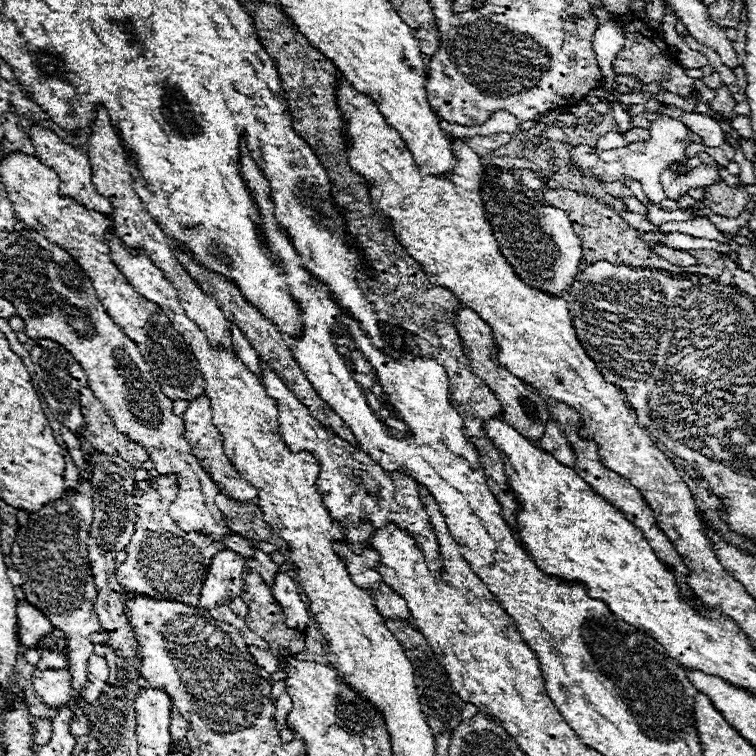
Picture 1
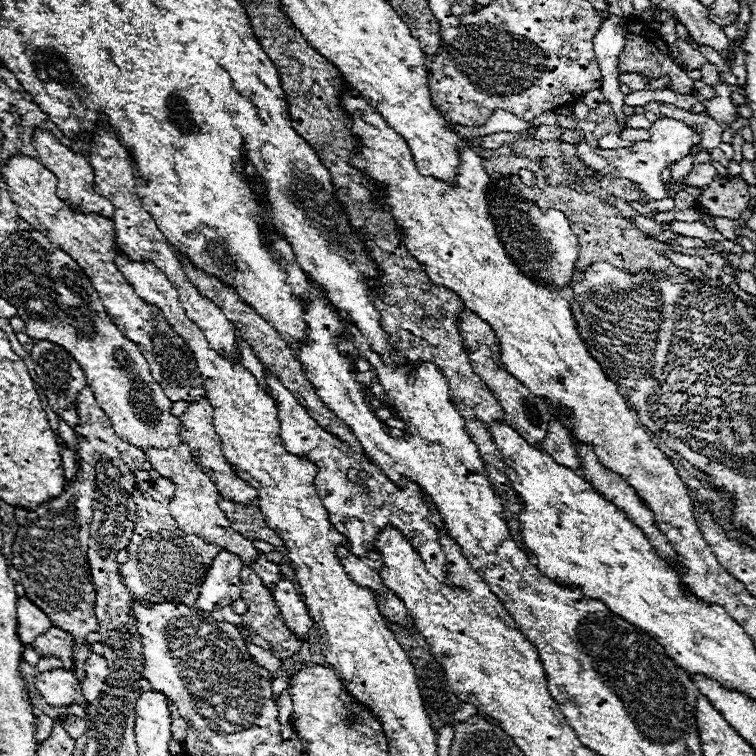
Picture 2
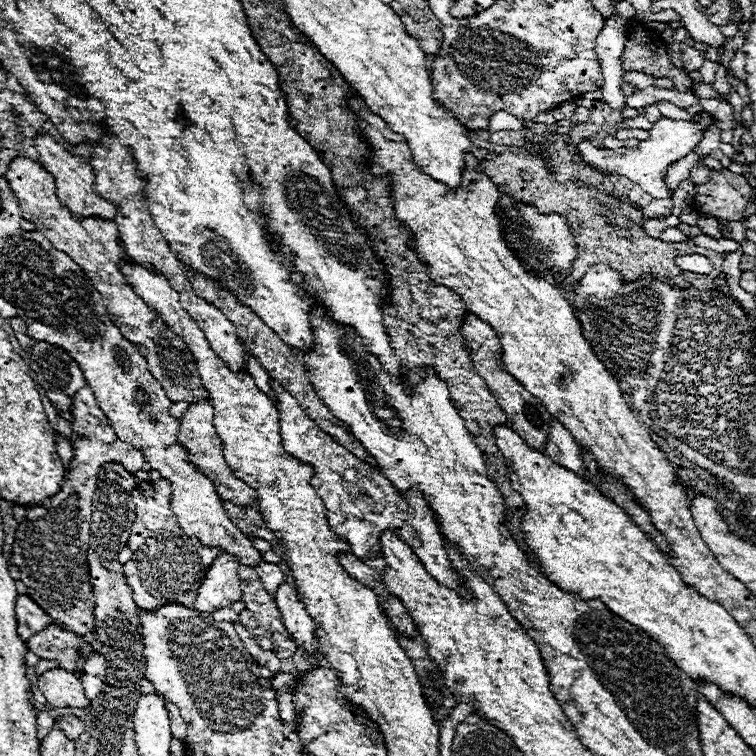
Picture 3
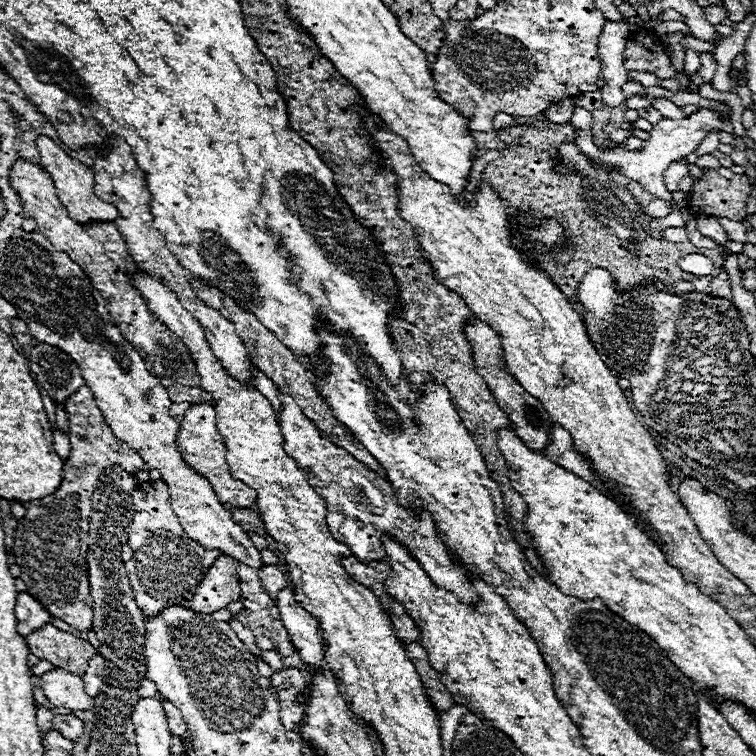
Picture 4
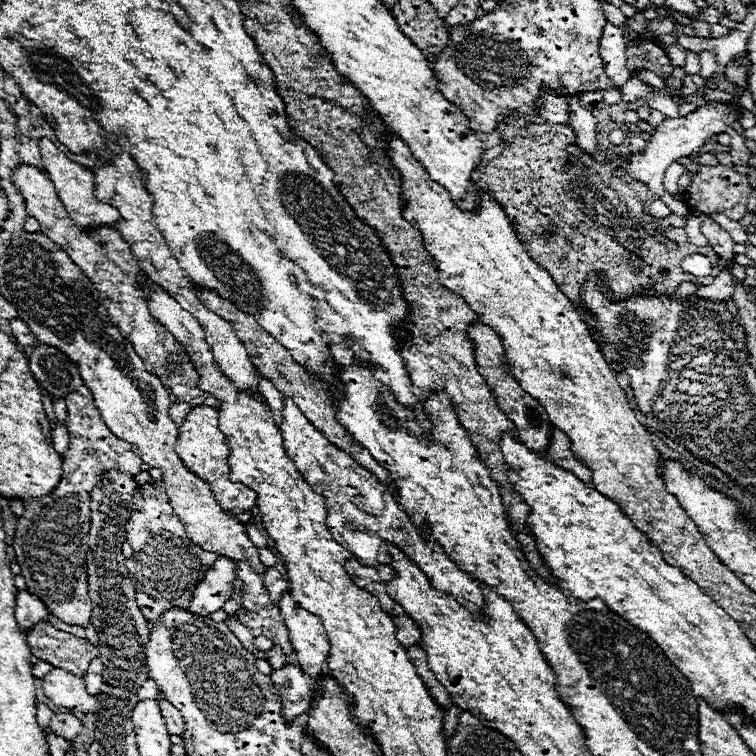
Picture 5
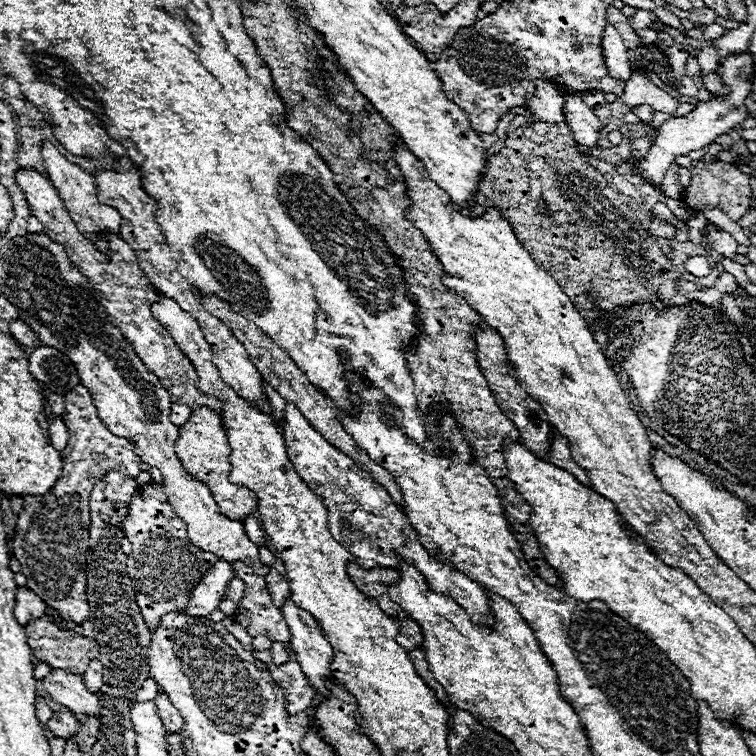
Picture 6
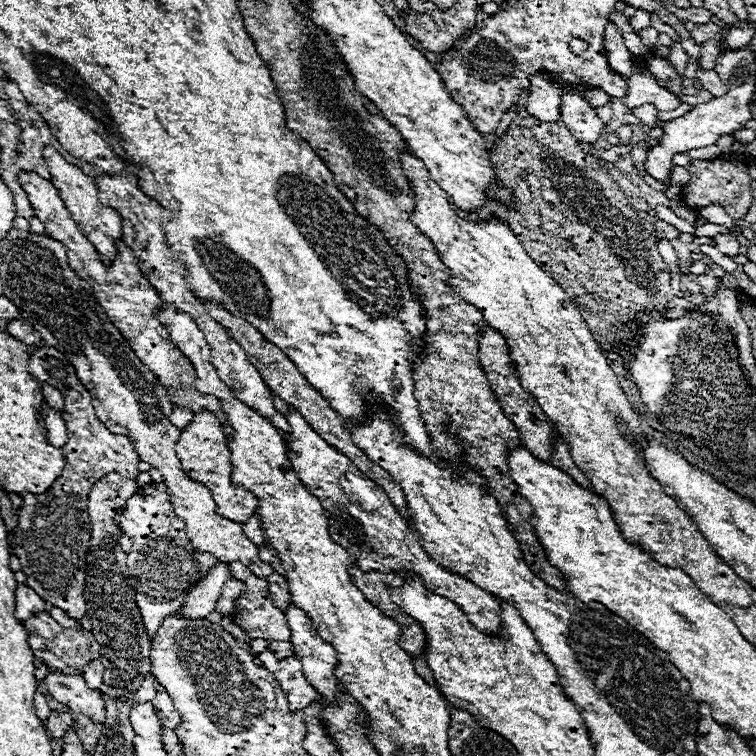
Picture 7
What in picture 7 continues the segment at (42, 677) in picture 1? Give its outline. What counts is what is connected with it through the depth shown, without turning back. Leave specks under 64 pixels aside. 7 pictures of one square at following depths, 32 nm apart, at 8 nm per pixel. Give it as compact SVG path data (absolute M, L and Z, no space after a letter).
M52 672L44 678L44 690L72 712L86 714L96 722L104 722L104 700L100 690L90 690L84 678Z

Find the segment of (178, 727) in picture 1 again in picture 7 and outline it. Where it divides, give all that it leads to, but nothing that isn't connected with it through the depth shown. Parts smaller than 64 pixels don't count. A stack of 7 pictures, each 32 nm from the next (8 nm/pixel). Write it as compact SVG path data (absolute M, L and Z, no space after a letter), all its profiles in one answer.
M156 682L156 698L152 700L152 704L154 704L154 710L156 710L158 718L162 720L162 726L164 728L176 730L182 724L182 718L180 718L178 710L174 708L170 696L166 694L166 690L158 682Z

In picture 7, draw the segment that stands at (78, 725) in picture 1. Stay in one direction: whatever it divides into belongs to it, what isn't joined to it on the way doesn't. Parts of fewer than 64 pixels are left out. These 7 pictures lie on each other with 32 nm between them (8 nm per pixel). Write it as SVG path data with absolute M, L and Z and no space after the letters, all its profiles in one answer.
M52 710L50 718L44 722L46 724L46 730L54 736L54 738L64 738L66 736L66 730L74 724L74 718L70 714L62 714L58 710Z

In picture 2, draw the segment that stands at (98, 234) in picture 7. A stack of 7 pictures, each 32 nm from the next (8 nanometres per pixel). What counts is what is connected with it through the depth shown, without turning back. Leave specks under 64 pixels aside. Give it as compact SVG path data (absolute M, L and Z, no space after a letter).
M34 128L34 132L32 132L32 144L34 144L36 152L38 152L38 160L48 170L52 170L58 176L58 196L62 200L68 200L70 204L82 208L84 212L96 212L96 214L100 214L104 218L112 218L114 206L110 204L110 200L106 200L104 196L98 196L94 192L94 172L92 172L92 166L88 164L88 160L86 160L84 154L74 152L68 146L60 144L52 132L42 130L42 128Z

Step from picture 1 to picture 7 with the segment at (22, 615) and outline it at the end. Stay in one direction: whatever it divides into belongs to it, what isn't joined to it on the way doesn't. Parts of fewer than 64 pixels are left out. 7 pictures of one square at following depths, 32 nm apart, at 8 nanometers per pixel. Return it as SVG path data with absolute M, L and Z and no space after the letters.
M18 584L16 588L16 598L18 598L18 608L16 608L16 616L18 620L22 620L22 624L30 618L36 616L40 612L46 610L46 602L26 584Z

